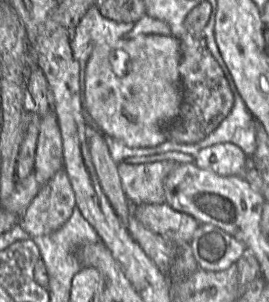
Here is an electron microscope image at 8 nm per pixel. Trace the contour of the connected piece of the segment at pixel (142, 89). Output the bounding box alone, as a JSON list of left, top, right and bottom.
[84,34,183,147]

